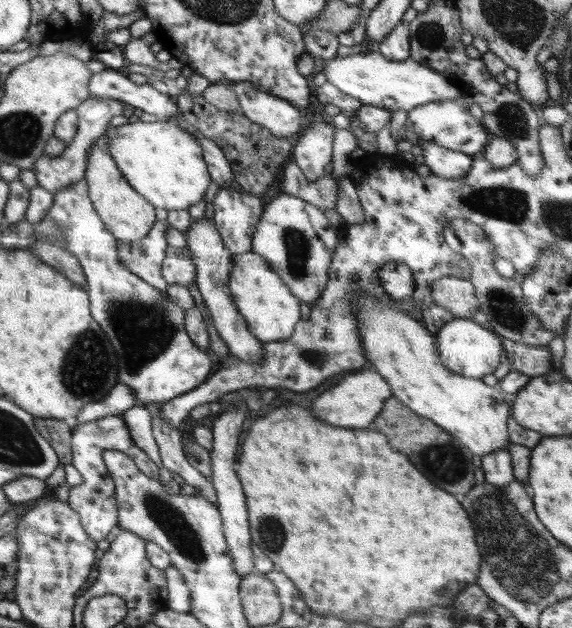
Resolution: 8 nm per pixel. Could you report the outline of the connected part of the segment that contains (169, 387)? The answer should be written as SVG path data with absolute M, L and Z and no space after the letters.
M82 178L76 184L63 189L54 196L54 205L50 208L42 222L36 225L36 235L44 238L47 243L58 245L63 250L76 255L83 268L90 298L90 308L93 319L102 328L106 328L106 336L110 336L110 342L118 352L118 382L129 386L134 393L136 405L146 406L151 402L169 402L177 396L193 391L194 388L204 384L204 380L212 372L212 360L206 354L208 350L202 350L196 346L185 329L185 310L172 301L164 290L154 287L148 281L142 280L137 273L130 272L129 268L121 263L120 254L117 252L117 238L106 228L101 216L89 197L89 184Z

